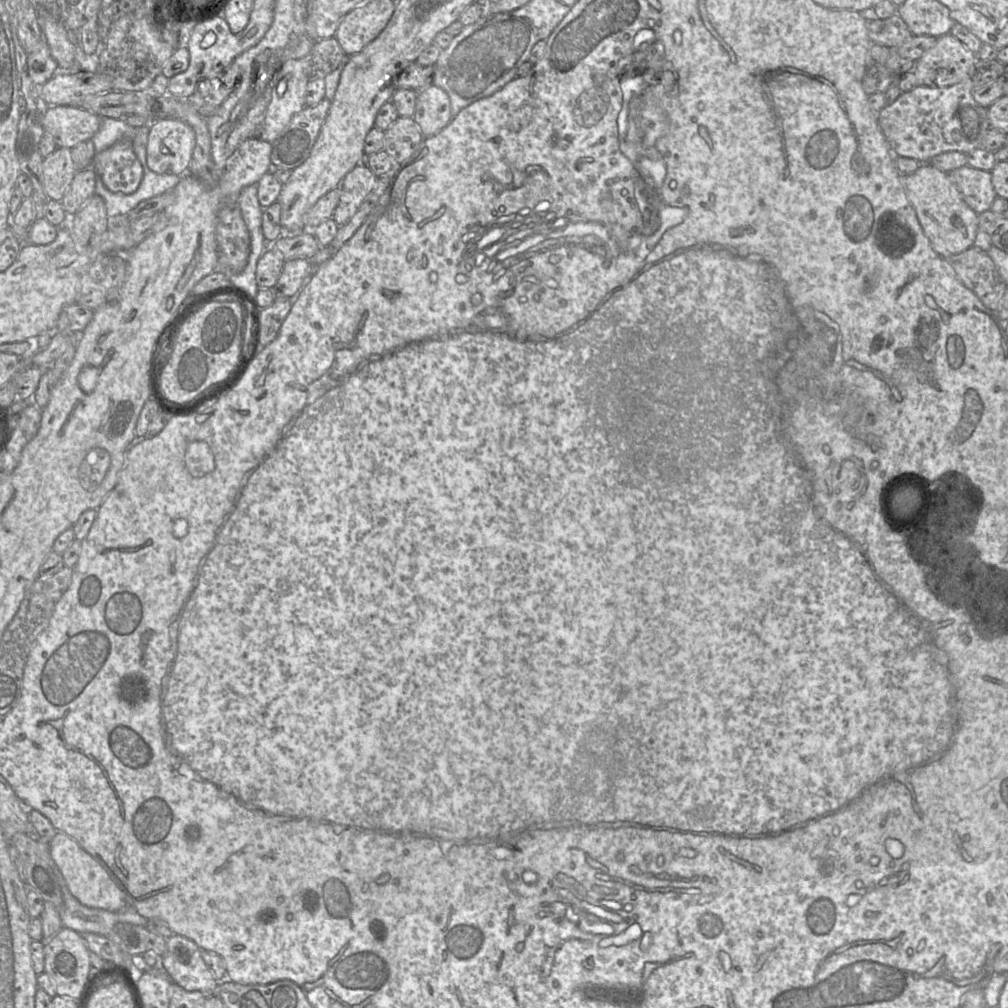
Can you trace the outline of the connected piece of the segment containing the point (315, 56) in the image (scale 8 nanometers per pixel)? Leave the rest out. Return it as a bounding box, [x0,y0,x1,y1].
[309,37,347,80]

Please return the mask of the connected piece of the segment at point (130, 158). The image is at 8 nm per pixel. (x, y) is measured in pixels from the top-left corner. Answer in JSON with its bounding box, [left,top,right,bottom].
[92,140,143,194]

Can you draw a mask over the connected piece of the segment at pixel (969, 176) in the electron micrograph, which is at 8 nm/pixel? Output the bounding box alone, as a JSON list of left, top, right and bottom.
[948,165,997,214]

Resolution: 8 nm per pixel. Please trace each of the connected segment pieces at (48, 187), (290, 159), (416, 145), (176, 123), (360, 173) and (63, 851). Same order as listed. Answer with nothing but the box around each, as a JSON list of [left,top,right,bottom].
[[42,147,77,201],[270,98,331,170],[384,117,424,164],[148,117,196,176],[332,162,378,225],[49,832,128,912]]

